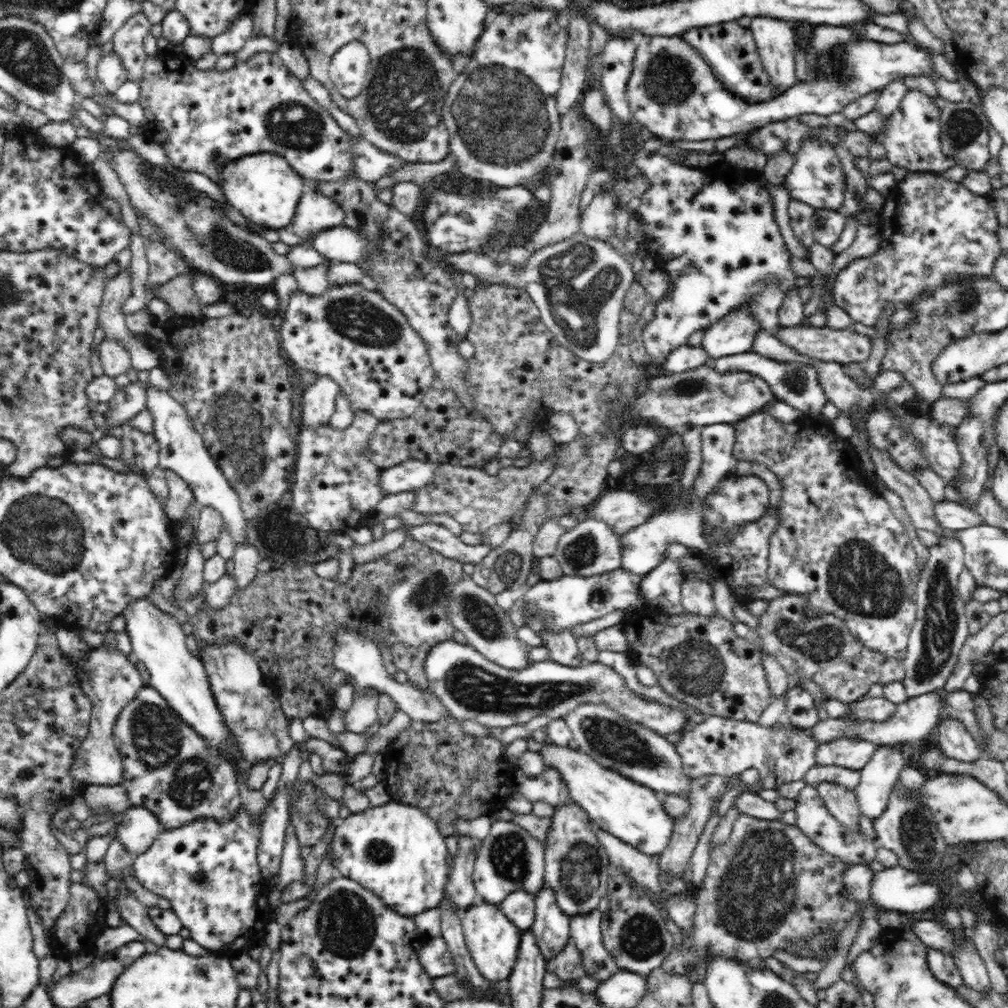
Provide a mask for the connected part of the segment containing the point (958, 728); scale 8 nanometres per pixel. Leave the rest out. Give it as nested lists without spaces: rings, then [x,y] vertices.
[[[939,719],[937,724],[938,747],[948,757],[960,761],[975,761],[982,756],[979,744],[958,719]]]

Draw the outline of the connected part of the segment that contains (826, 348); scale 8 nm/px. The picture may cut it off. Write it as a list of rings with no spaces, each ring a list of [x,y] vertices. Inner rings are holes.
[[[800,324],[792,327],[778,327],[772,332],[772,335],[776,335],[780,339],[780,343],[794,348],[798,353],[824,362],[837,362],[841,364],[850,364],[850,362],[865,363],[868,360],[868,356],[870,356],[870,350],[872,350],[872,338],[850,331],[850,328],[832,330],[827,326],[818,328],[812,325],[805,326]]]

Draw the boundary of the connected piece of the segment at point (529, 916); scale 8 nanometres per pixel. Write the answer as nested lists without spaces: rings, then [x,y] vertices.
[[[522,890],[508,893],[500,905],[504,915],[516,924],[520,932],[531,928],[535,917],[535,898],[530,893]]]

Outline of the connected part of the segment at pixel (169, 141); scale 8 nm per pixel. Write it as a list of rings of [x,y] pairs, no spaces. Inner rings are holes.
[[[257,52],[247,62],[224,72],[197,70],[194,60],[184,54],[160,53],[145,61],[137,101],[142,105],[151,129],[156,126],[164,132],[167,139],[157,143],[164,148],[169,162],[184,172],[200,172],[219,183],[220,172],[232,160],[268,152],[283,156],[303,178],[337,182],[356,173],[350,134],[341,128],[328,109],[308,95],[302,82],[284,66],[275,52]]]

